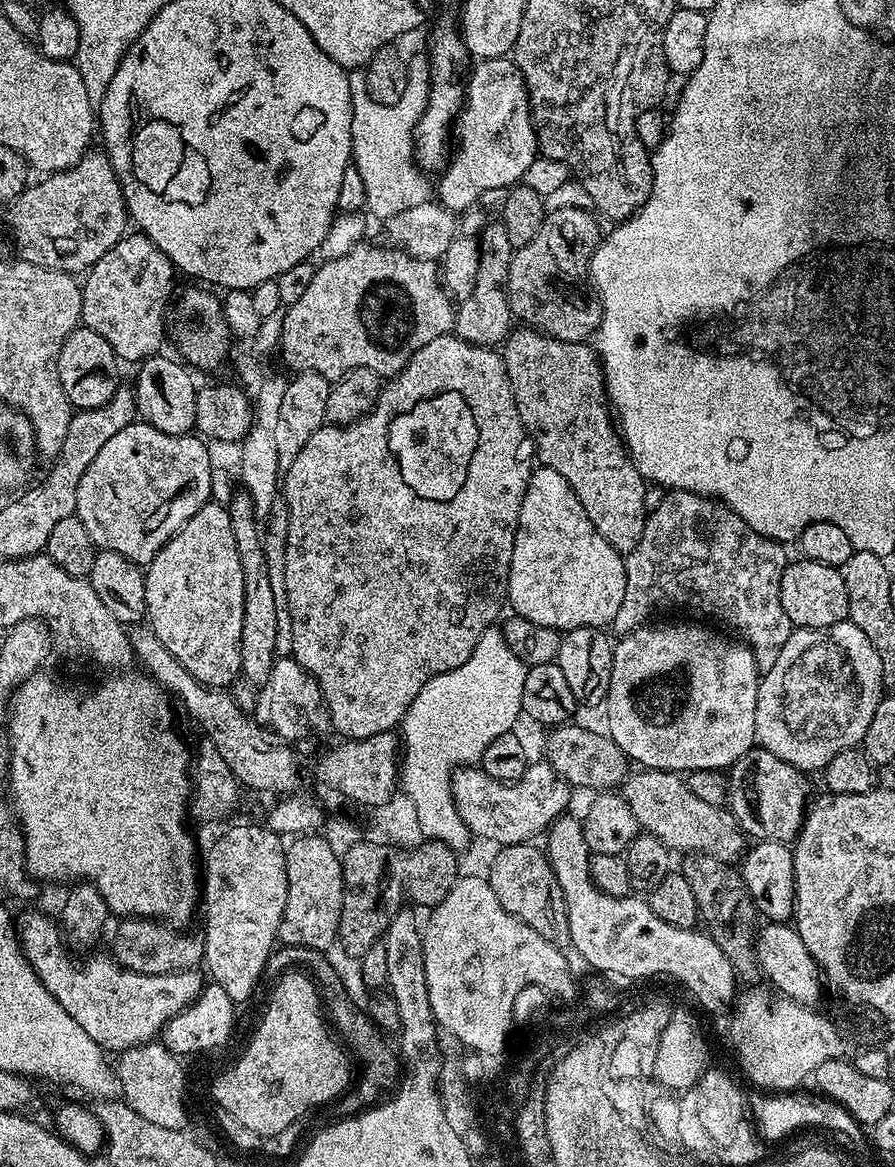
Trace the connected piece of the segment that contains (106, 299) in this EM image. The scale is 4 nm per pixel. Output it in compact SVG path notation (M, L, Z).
M125 234L82 280L83 327L102 334L124 362L143 362L161 351L160 343L166 340L166 313L174 296L172 283L178 277L172 259L149 236L135 235Z

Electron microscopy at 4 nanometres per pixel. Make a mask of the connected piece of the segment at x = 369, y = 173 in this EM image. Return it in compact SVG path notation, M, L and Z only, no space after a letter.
M427 59L408 60L408 85L402 98L393 104L379 104L370 98L363 71L349 71L348 81L352 99L351 163L364 193L366 208L376 216L387 218L402 210L410 210L410 206L429 203L430 184L428 188L428 180L424 177L427 175L418 167L414 155L416 123L424 113L430 87Z

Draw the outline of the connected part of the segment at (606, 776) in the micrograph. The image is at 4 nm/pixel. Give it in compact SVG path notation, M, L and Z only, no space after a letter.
M576 722L559 725L549 732L545 761L571 787L578 790L586 788L589 792L611 791L627 779L630 772L629 758L610 736L578 726Z

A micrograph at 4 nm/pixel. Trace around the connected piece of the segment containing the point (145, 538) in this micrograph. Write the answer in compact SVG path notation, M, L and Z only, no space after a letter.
M133 422L102 450L86 466L86 472L78 482L76 516L86 526L86 534L96 543L97 549L117 552L130 558L136 564L146 566L162 550L162 546L202 510L202 506L213 499L212 496L212 456L208 453L209 445L199 435L185 434L175 436L166 434L154 426L143 422Z

